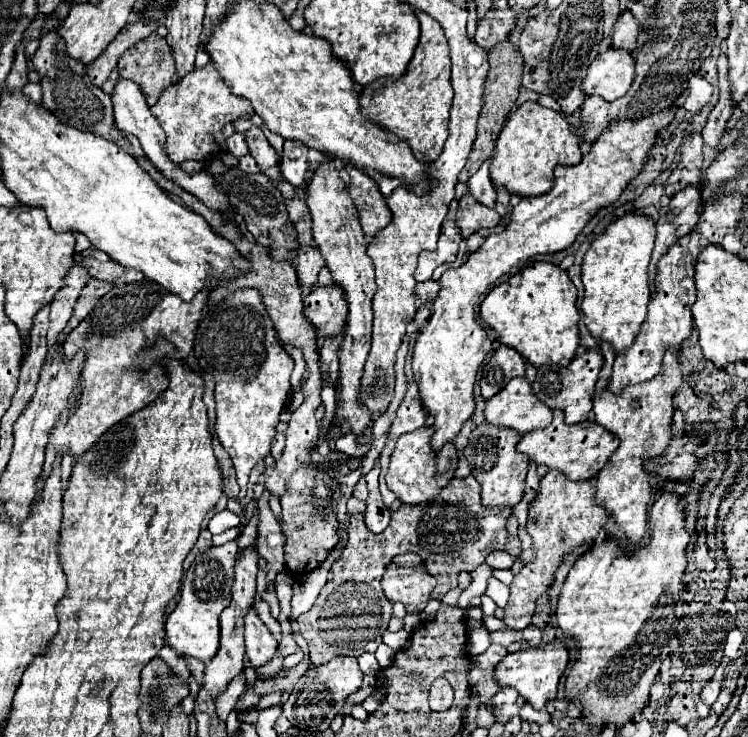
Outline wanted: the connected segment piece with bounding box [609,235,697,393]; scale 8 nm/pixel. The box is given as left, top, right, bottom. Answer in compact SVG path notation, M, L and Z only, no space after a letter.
M689 235L681 237L675 245L669 247L669 251L659 259L657 263L657 277L655 277L655 293L651 295L649 301L649 313L633 341L633 345L621 353L617 353L615 363L613 363L613 373L609 379L609 389L613 393L621 393L627 385L639 383L639 381L649 381L653 379L659 369L661 369L661 359L667 347L679 347L693 329L691 321L691 305L695 303L695 267L693 267L693 257L687 249L689 245Z

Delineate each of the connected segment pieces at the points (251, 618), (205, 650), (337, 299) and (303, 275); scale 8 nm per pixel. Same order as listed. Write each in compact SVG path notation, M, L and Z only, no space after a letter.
M251 609L245 617L245 647L247 647L247 655L251 659L251 665L255 669L269 663L277 651L275 637L269 633L269 629L257 617L255 609Z
M229 541L221 547L213 545L205 553L199 553L193 565L189 567L181 599L165 623L167 643L179 653L195 657L203 663L215 657L219 649L219 615L231 603L231 589L235 583L235 557L237 557L237 541Z
M337 285L317 287L303 299L303 313L317 337L337 337L345 327L347 301Z
M301 245L297 251L297 275L299 275L299 283L303 287L303 293L307 295L311 291L311 285L315 285L319 271L325 267L325 259L319 253L317 247L313 245Z

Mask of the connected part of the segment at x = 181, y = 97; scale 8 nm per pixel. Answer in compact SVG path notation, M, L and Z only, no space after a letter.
M209 63L207 67L197 67L177 83L169 85L151 107L151 113L167 133L167 155L173 163L183 163L187 159L205 161L219 155L227 167L235 167L237 157L225 151L225 137L221 129L237 117L251 117L253 109L245 97L231 95L219 73L215 73L215 67Z

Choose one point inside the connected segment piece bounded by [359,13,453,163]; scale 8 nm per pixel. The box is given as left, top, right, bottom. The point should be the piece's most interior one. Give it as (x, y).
(415, 106)

